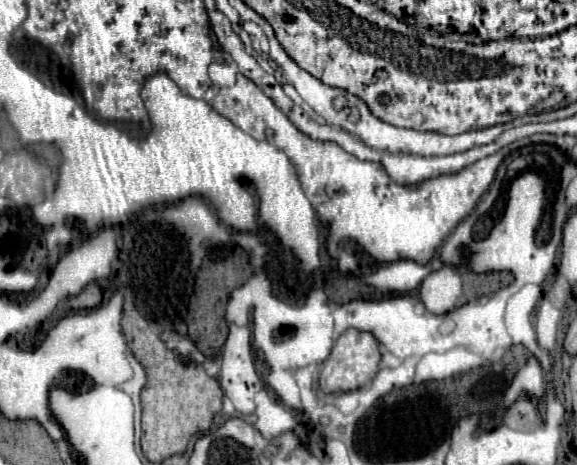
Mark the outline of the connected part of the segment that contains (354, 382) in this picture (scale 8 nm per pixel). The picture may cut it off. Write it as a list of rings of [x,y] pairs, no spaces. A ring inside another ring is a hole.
[[[349,328],[337,338],[329,358],[321,364],[323,368],[319,376],[319,386],[323,392],[345,392],[345,390],[363,388],[375,378],[379,370],[379,362],[381,362],[381,352],[379,352],[379,342],[375,340],[375,336],[371,332]]]

